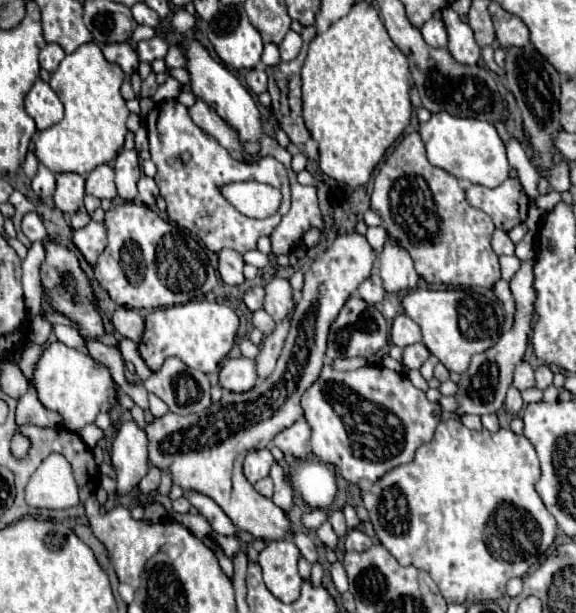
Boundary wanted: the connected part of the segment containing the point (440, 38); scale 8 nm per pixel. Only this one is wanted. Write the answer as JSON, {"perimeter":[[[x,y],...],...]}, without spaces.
{"perimeter":[[[428,19],[424,25],[422,25],[422,37],[428,45],[432,47],[446,47],[448,45],[448,37],[446,37],[446,27],[444,27],[444,21],[442,19]]]}

